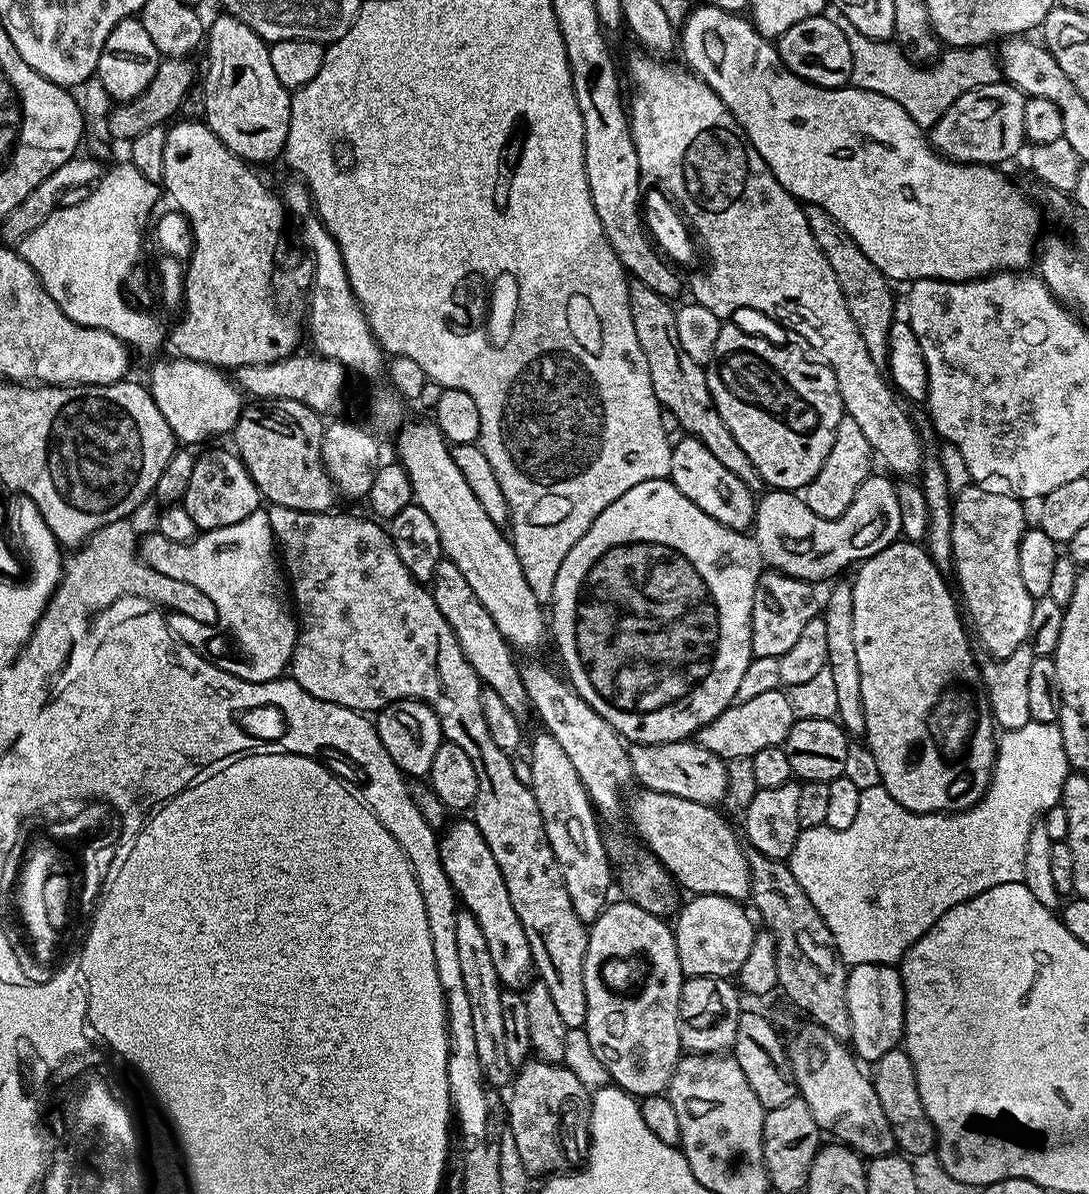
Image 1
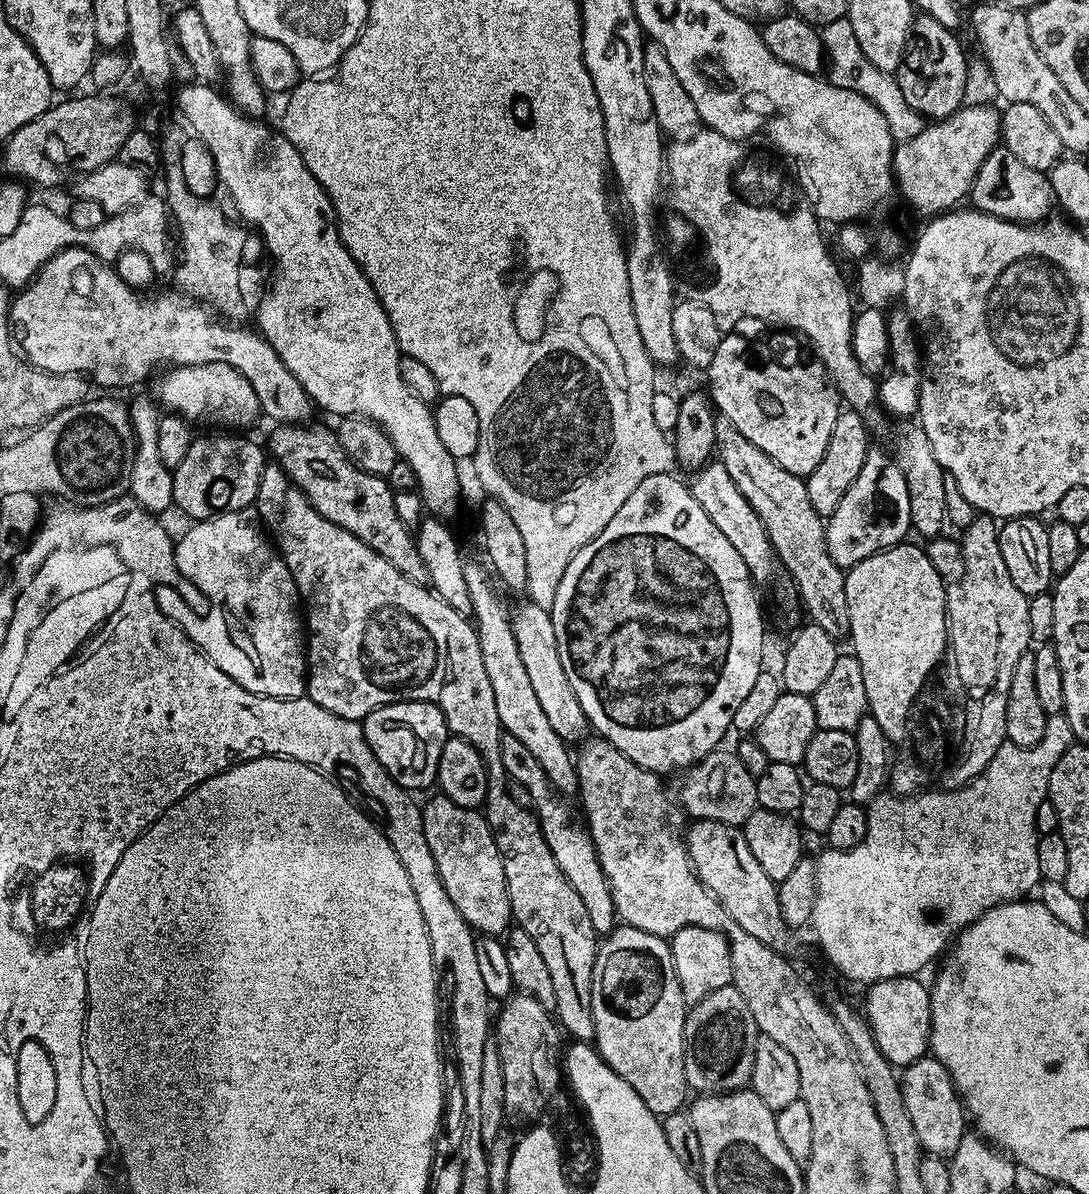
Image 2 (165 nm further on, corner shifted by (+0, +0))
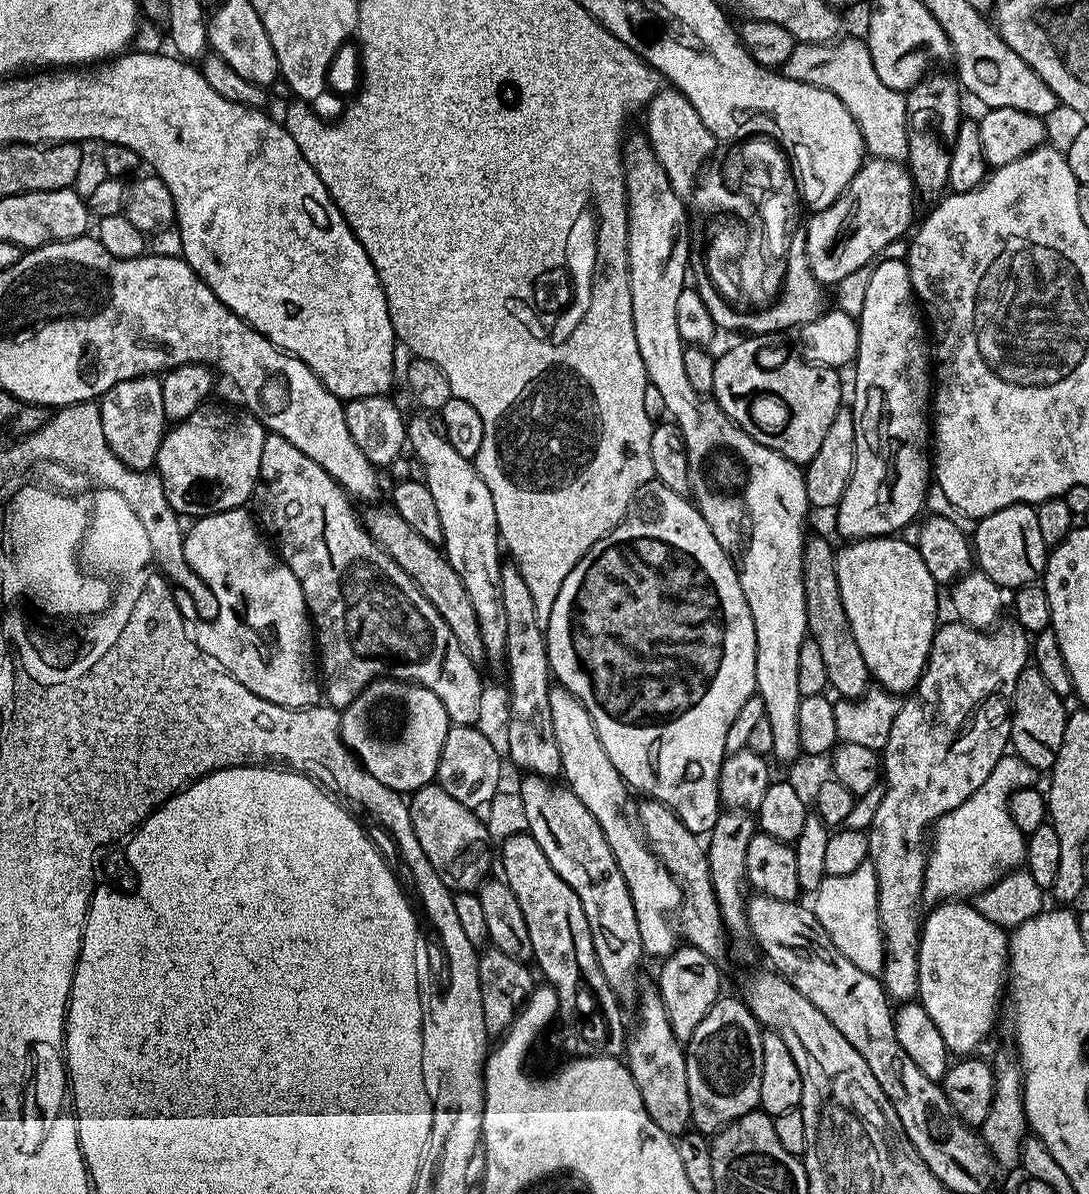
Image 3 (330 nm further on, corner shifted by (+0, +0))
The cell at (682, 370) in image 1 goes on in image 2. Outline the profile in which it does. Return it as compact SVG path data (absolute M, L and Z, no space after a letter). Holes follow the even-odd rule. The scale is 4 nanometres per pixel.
M721 415L716 417L714 456L719 464L726 466L734 486L738 486L738 491L742 493L742 498L746 498L746 502L754 506L754 514L762 518L762 526L766 526L766 534L776 551L779 567L783 571L785 568L789 578L792 579L790 584L798 597L798 604L803 615L811 623L822 626L822 630L826 630L828 636L847 637L850 633L850 606L846 606L846 582L844 581L846 572L845 569L837 566L828 554L826 520L818 514L818 510L814 510L814 505L810 503L810 494L806 494L804 485L805 477L790 474L790 470L778 466L778 462L774 462L774 458L770 458L766 450L758 450L758 446L754 446L754 442L750 442L750 438L746 438L742 430L738 430L734 422L730 422L730 418Z

